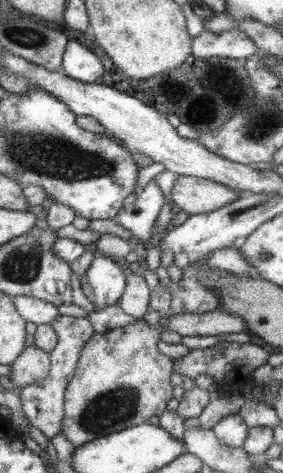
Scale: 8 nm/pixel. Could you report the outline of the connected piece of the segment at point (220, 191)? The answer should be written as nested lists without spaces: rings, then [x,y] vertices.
[[[179,176],[171,189],[176,209],[191,215],[209,214],[238,199],[242,191],[230,189],[216,181],[192,176]]]

